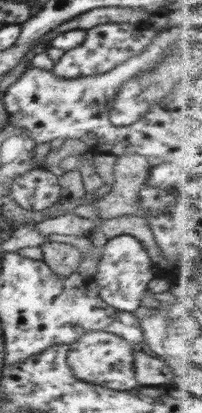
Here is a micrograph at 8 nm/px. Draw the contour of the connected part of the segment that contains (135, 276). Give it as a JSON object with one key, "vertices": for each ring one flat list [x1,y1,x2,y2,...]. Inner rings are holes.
{"vertices":[[119,235,103,245,102,255,94,275,99,286,101,299,107,305,127,313,133,313,142,305,141,297,148,289,148,283,155,277,153,260,143,245,132,236]]}

